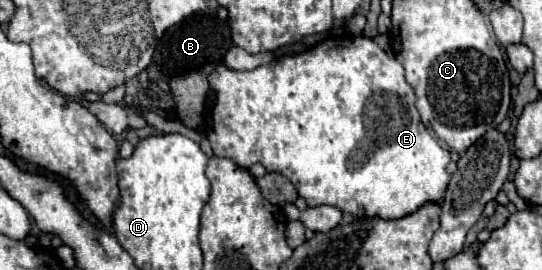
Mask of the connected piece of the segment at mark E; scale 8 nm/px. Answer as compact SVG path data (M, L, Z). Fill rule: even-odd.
M329 37L323 43L319 43L317 47L303 51L299 55L289 55L289 57L281 57L275 59L271 63L259 65L253 71L235 71L229 69L223 61L217 63L215 71L209 75L209 87L215 91L217 95L217 103L213 107L213 123L211 129L207 133L211 147L215 151L215 155L219 157L229 157L235 163L239 163L241 167L249 169L255 163L261 163L269 173L281 173L283 177L287 177L299 197L303 197L307 201L309 207L317 207L317 205L331 205L337 207L341 213L351 213L353 217L381 217L381 219L399 219L405 217L413 211L417 211L419 207L423 207L425 203L437 203L443 205L443 197L449 185L451 175L447 173L447 165L451 161L451 153L447 149L443 149L427 131L427 127L421 123L419 113L415 109L415 93L411 89L411 85L405 81L403 75L403 65L397 59L391 59L385 55L385 51L369 37Z

